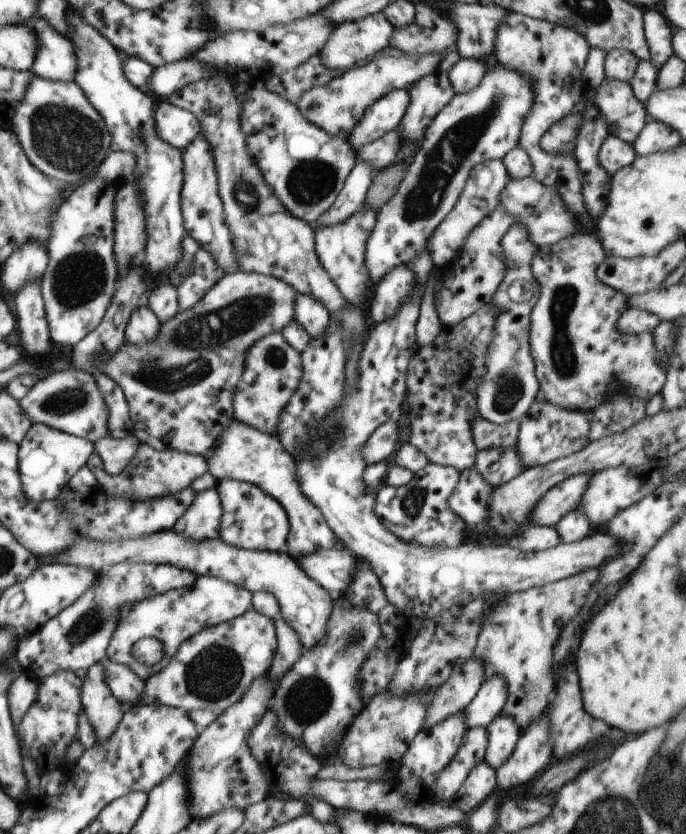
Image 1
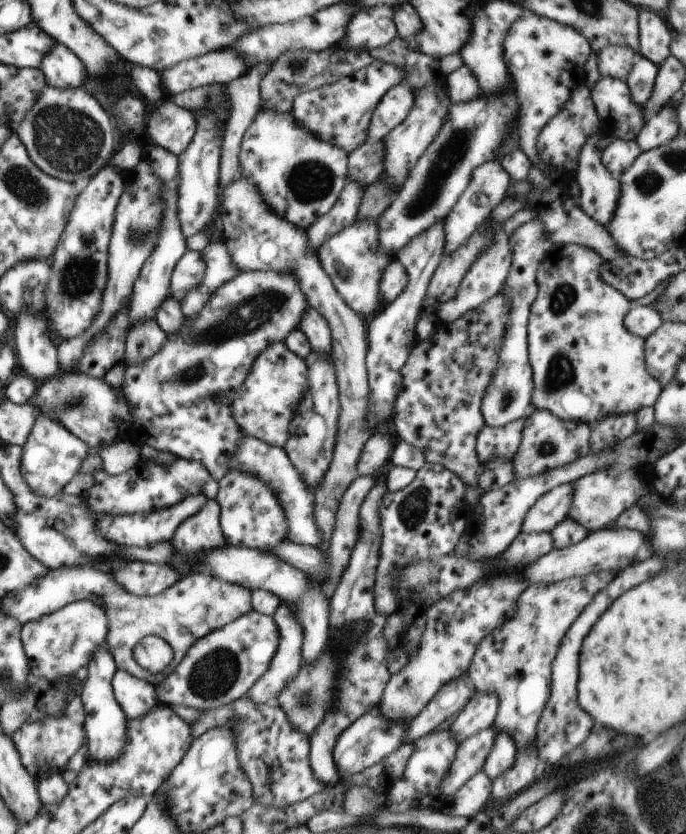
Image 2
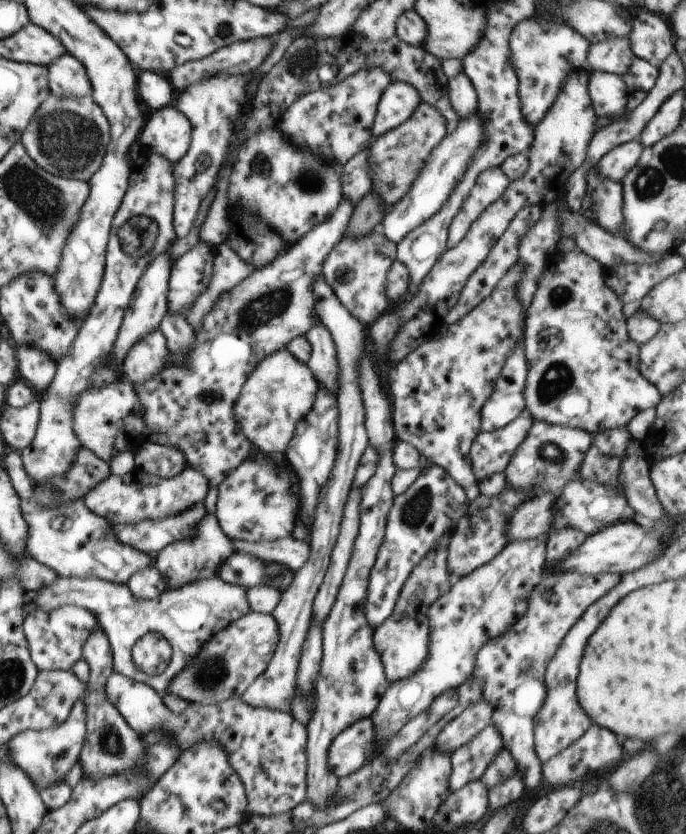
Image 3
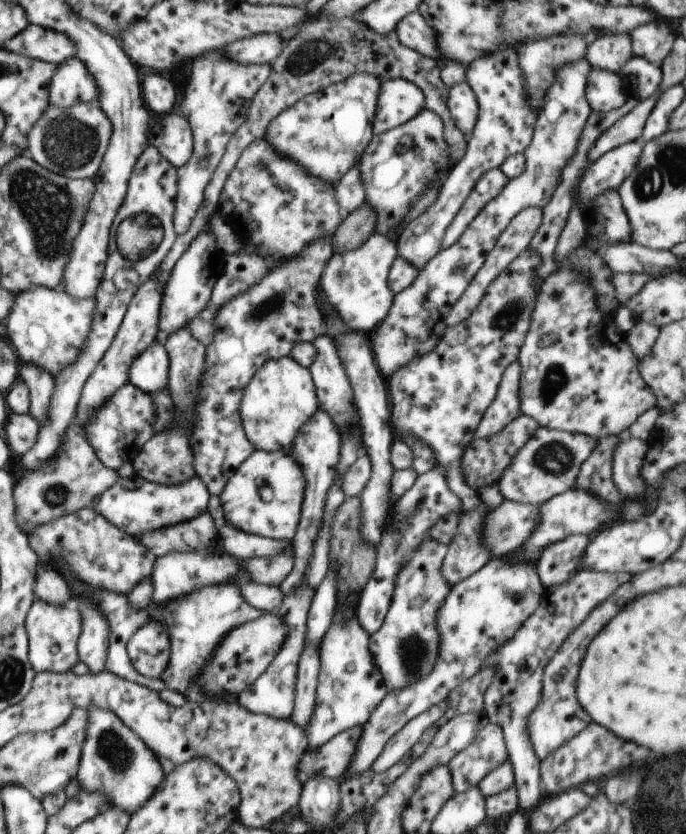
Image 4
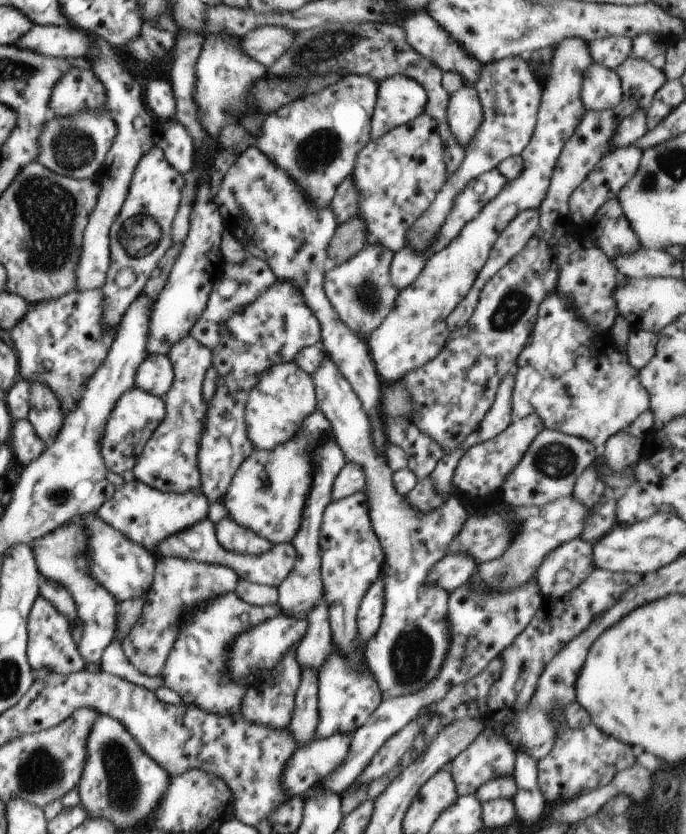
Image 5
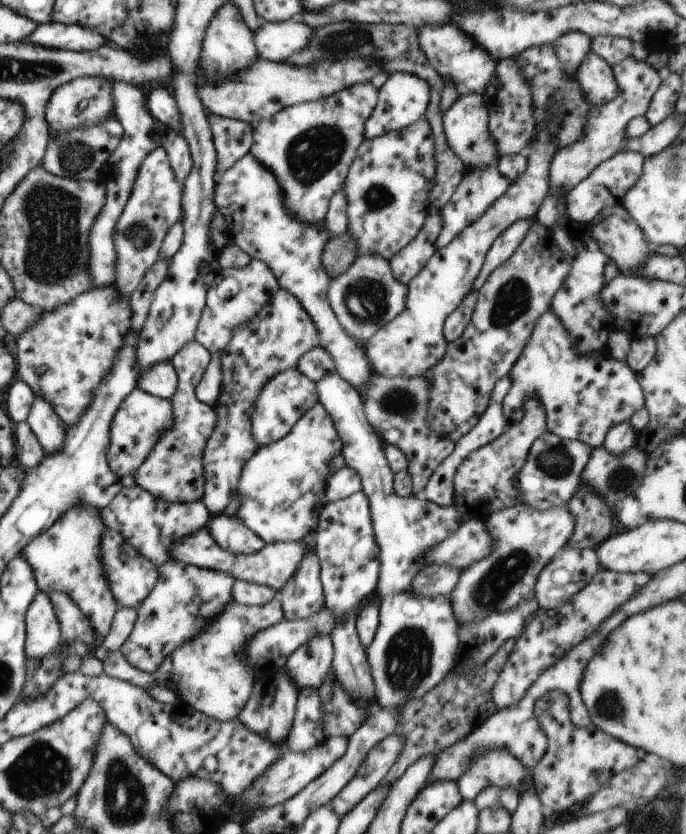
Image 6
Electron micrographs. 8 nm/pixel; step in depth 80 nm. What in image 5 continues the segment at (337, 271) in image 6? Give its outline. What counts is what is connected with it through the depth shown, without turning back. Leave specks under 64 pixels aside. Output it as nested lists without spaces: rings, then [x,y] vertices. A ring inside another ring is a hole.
[[[359,214],[338,225],[327,248],[329,268],[340,266],[358,254],[366,246],[366,233],[365,222]]]

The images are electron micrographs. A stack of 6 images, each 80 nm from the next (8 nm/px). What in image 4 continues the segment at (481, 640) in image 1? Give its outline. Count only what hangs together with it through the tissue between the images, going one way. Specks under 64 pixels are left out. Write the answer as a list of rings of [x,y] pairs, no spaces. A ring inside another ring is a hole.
[[[584,569],[555,589],[546,589],[541,594],[540,604],[534,614],[526,619],[508,642],[487,656],[485,666],[494,667],[495,675],[483,696],[484,714],[490,723],[502,729],[509,761],[512,763],[518,806],[524,812],[532,812],[545,797],[539,767],[541,760],[534,752],[527,731],[528,717],[540,700],[544,667],[573,630],[633,576],[634,574],[630,573],[607,573]]]

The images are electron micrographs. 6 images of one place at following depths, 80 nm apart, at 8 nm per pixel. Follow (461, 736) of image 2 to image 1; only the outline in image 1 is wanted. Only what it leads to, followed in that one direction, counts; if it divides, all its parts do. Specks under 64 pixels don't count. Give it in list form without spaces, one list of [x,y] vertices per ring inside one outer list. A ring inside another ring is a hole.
[[[494,675],[484,680],[477,695],[463,710],[464,724],[468,729],[486,729],[501,714],[506,697],[507,686],[504,678]]]

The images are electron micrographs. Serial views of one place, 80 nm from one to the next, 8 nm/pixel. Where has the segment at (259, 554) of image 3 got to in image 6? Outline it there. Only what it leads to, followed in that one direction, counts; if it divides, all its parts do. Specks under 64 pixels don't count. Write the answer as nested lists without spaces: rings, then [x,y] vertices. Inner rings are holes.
[[[218,515],[207,524],[212,540],[224,551],[250,555],[266,546],[250,528],[244,526],[236,516]]]

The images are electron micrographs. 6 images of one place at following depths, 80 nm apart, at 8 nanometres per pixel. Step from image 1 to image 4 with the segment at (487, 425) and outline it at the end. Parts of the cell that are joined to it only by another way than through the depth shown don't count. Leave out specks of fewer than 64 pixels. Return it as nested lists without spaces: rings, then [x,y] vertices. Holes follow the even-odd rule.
[[[529,416],[516,417],[504,430],[487,439],[474,439],[464,451],[460,459],[461,471],[468,486],[476,492],[484,489],[485,486],[498,483],[502,473],[513,461],[517,452],[533,437],[533,434],[540,428],[538,422]]]

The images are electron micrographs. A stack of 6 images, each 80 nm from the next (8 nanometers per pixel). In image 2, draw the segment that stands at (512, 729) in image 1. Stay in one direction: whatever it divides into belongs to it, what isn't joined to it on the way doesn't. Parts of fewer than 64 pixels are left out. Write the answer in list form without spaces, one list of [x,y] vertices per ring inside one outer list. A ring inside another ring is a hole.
[[[496,730],[495,741],[490,754],[485,760],[482,770],[488,778],[493,781],[504,771],[507,771],[516,758],[517,748],[509,734]]]

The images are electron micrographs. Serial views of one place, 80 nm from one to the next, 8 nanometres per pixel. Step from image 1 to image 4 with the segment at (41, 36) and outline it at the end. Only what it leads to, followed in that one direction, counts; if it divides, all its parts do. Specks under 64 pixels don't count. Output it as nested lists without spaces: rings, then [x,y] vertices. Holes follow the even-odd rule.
[[[72,57],[58,64],[56,74],[49,81],[49,104],[69,111],[75,104],[98,102],[99,90],[96,81],[87,66],[77,57]]]

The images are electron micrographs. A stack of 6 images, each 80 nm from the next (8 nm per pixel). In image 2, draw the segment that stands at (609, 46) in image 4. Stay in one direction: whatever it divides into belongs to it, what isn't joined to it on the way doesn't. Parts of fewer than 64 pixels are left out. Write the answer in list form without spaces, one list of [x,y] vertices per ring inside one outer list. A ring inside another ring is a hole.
[[[624,44],[608,45],[595,54],[601,75],[619,78],[624,82],[637,58],[636,52]]]

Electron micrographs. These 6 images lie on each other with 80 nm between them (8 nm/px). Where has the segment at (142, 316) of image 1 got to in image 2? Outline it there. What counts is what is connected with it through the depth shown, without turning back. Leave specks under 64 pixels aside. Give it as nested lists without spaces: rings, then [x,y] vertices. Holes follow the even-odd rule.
[[[154,319],[130,326],[125,340],[125,362],[136,365],[148,360],[164,346],[167,334]]]

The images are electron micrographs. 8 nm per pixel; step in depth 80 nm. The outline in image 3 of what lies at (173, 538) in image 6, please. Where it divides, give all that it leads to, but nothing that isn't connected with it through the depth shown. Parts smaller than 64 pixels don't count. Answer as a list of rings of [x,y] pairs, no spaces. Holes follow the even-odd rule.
[[[187,466],[178,476],[169,479],[163,479],[136,468],[130,472],[129,476],[106,477],[88,492],[83,500],[94,514],[105,518],[112,526],[117,527],[135,525],[146,519],[160,520],[183,513],[196,503],[204,502],[209,487],[206,476],[197,468],[190,468],[190,466]]]

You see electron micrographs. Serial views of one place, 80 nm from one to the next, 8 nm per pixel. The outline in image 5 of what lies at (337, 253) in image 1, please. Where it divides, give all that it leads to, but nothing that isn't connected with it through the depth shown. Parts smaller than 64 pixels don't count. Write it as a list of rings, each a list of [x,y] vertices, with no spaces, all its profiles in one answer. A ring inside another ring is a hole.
[[[366,245],[358,254],[355,254],[348,262],[342,263],[340,266],[328,268],[325,274],[324,290],[330,304],[338,313],[341,321],[357,335],[361,336],[370,334],[376,330],[384,319],[395,308],[395,300],[400,294],[392,283],[390,278],[390,265],[393,257],[393,252],[383,246]]]

